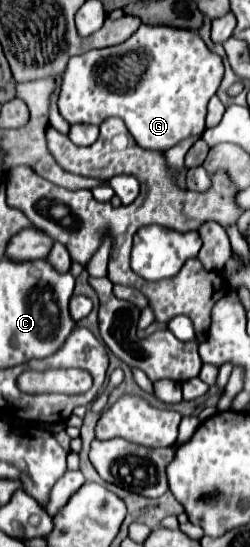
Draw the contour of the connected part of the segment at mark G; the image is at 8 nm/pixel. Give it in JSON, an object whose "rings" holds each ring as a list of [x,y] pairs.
{"rings":[[[142,24],[126,42],[90,50],[68,62],[58,110],[68,124],[100,126],[106,118],[122,118],[142,148],[166,152],[178,142],[204,132],[206,104],[220,88],[222,78],[222,58],[210,52],[196,32]]]}

